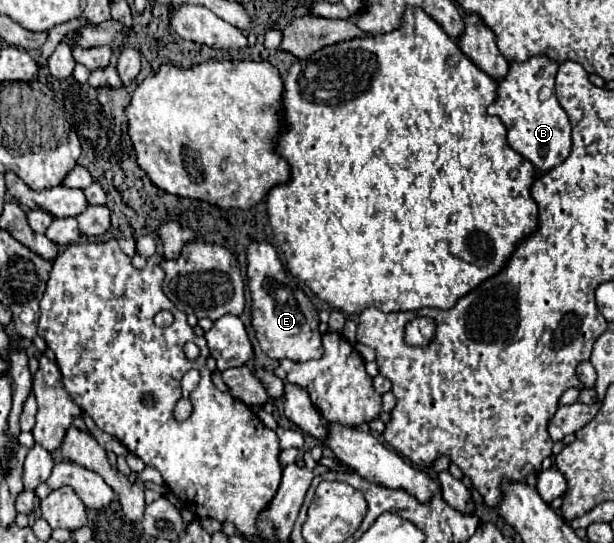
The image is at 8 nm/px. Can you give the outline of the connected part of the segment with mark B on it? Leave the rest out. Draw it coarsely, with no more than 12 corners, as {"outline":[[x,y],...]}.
{"outline":[[510,63],[490,113],[510,147],[542,173],[572,151],[554,87],[558,63]]}

